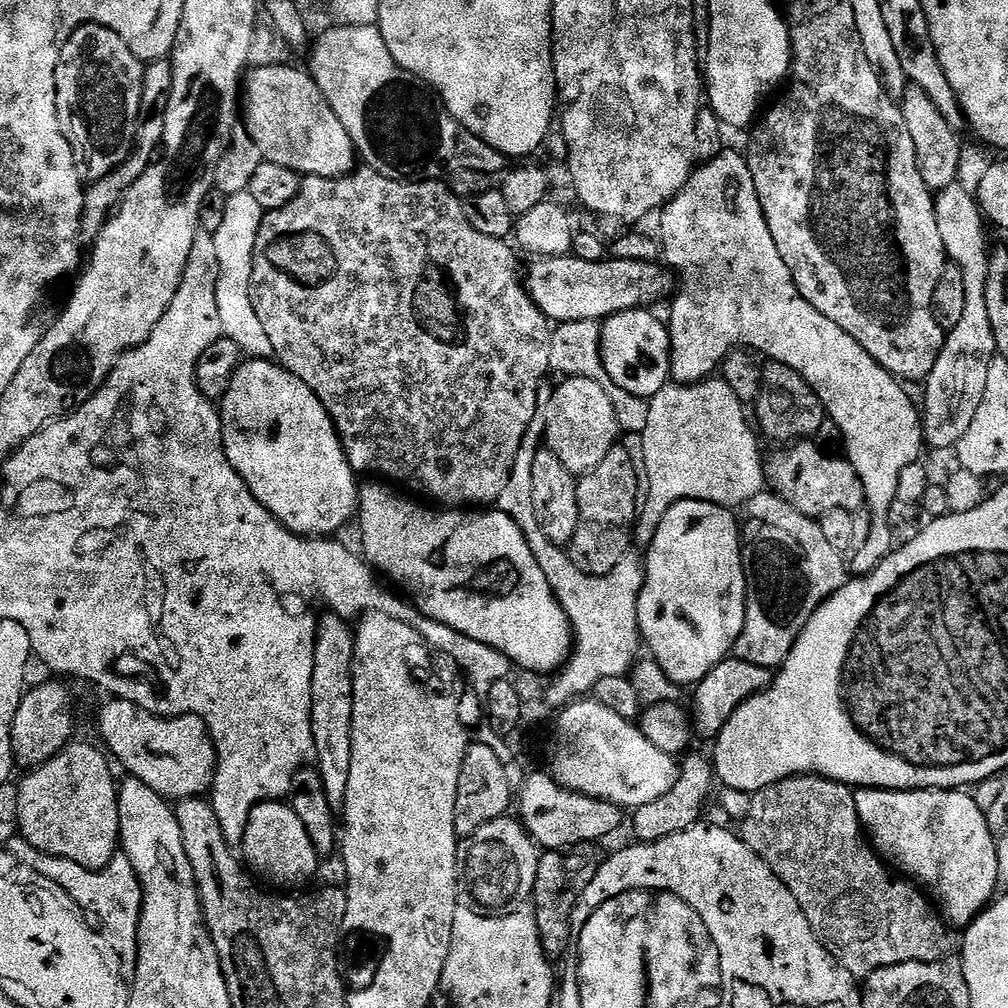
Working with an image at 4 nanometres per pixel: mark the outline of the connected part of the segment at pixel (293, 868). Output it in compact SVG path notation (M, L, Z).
M265 802L258 805L250 814L242 851L247 867L265 885L273 884L268 885L273 889L304 890L316 876L318 853L310 842L310 836L306 834L306 826L302 826L302 818L298 818L298 814L294 814L294 810L287 803Z

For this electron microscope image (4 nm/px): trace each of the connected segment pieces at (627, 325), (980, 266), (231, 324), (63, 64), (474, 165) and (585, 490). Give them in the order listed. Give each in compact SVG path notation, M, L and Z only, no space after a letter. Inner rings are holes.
M643 308L619 312L603 321L600 330L600 353L609 381L615 387L641 398L651 398L658 394L658 390L665 388L670 383L672 371L672 340L668 337L667 323L663 319L660 321L658 317L651 316L650 313L651 311Z
M957 182L935 193L938 234L942 234L945 257L962 270L966 282L966 307L958 326L944 337L944 345L938 354L934 370L930 370L924 388L922 403L922 427L927 447L955 449L960 439L970 430L978 406L982 406L982 394L986 394L986 378L990 375L990 362L998 354L994 342L994 330L990 326L990 310L986 308L988 282L988 257L990 243L984 213L971 191L967 192Z
M239 192L223 201L224 213L212 237L218 254L218 314L222 318L222 333L227 339L238 342L241 353L258 360L272 360L276 355L266 329L254 311L252 301L252 275L254 274L254 246L262 226L264 211L258 206L254 194Z
M83 24L60 46L60 61L56 67L58 122L64 135L78 142L75 145L78 167L85 181L106 178L131 156L136 143L136 126L140 122L145 67L145 61L136 57L134 50L130 50L130 46L123 38L101 24Z
M340 24L335 26L329 32L324 32L320 37L315 37L314 43L310 48L312 54L312 68L310 67L310 75L313 82L318 86L320 93L326 98L326 102L334 110L334 114L338 114L338 122L342 122L342 126L346 126L346 134L350 134L352 144L356 148L359 159L363 161L367 167L374 168L386 178L391 180L411 180L419 182L422 180L440 180L441 178L451 177L452 173L458 170L478 170L478 174L486 174L493 178L499 177L501 173L509 167L509 157L503 156L498 150L494 150L494 146L490 146L486 142L482 142L482 138L478 138L470 130L466 130L461 124L448 113L447 108L439 103L433 102L428 108L429 89L423 80L419 80L417 76L412 76L405 68L400 68L398 62L390 54L390 50L386 50L386 38L382 38L379 27L376 24L367 24L366 26L354 26L353 24Z
M617 446L594 466L594 470L583 473L576 485L578 494L578 530L570 545L572 560L586 576L602 577L610 574L622 558L629 555L634 544L638 505L642 500L642 476L638 471L638 460L623 446Z

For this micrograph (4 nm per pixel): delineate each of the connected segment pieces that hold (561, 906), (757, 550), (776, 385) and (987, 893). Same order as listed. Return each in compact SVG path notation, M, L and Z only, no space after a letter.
M595 843L579 844L567 850L548 850L541 855L536 875L534 915L540 926L540 941L549 958L563 957L569 951L568 943L574 940L572 911L578 908L584 892L594 882L602 863L602 855Z
M772 490L759 492L738 512L740 525L740 553L744 563L744 577L748 583L748 605L744 629L734 649L735 659L750 662L769 670L779 669L798 642L806 622L846 582L845 557L822 535L819 523L790 506L784 497Z
M768 362L763 365L763 370L762 390L754 405L754 411L756 411L754 420L759 431L763 435L765 432L770 439L777 440L777 445L780 446L804 442L815 437L816 431L826 418L824 404L818 398L818 394L805 382L802 374L798 374L798 370L790 366Z
M856 788L855 794L860 822L873 849L897 873L919 885L931 897L941 917L953 929L964 930L969 924L973 924L976 917L992 903L999 885L996 853L998 840L991 834L985 811L978 808L973 797L964 790L886 788Z

